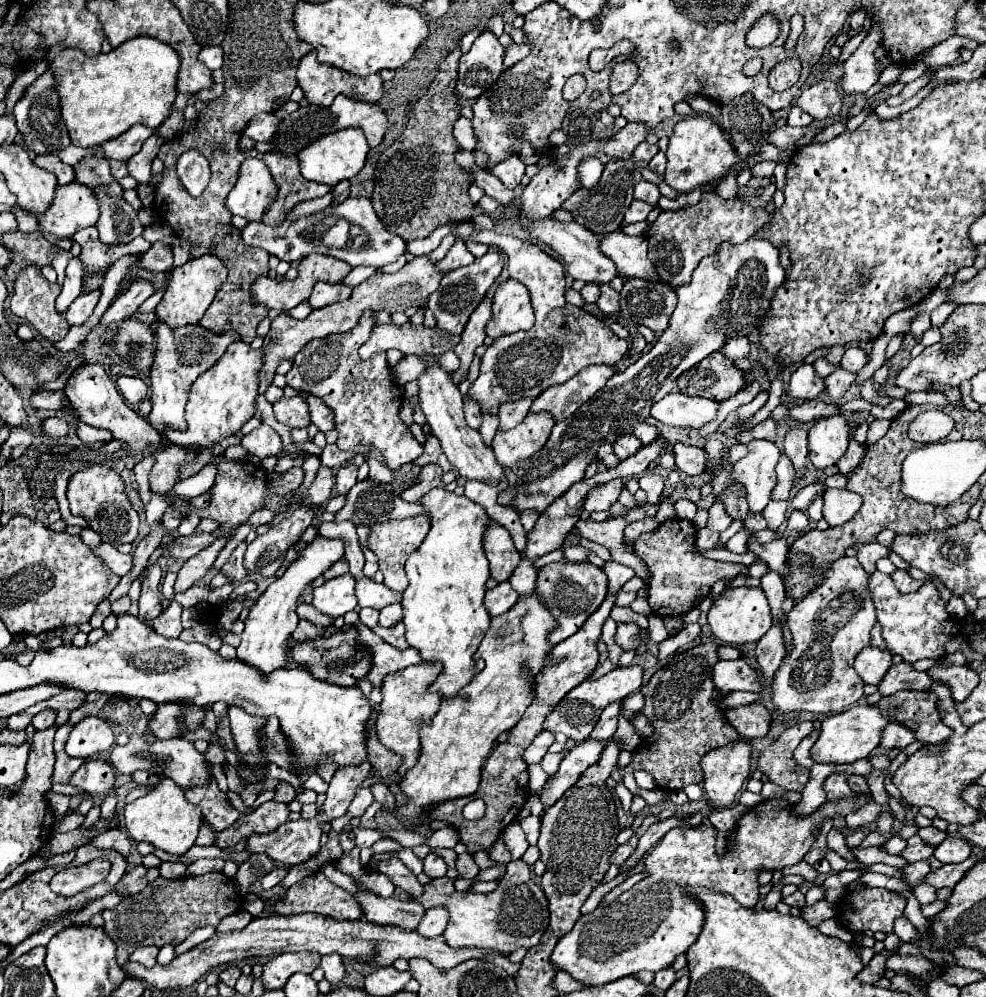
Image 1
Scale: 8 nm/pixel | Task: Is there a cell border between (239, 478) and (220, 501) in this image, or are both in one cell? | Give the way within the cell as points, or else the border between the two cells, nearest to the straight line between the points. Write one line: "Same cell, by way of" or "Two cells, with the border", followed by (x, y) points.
Same cell, by way of (231, 491)

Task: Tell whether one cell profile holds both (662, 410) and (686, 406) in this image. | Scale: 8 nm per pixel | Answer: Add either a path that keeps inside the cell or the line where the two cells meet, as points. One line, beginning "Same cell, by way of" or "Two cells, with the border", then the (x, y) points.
Same cell, by way of (676, 408)

